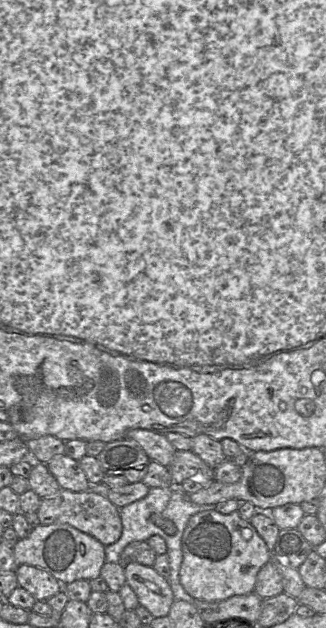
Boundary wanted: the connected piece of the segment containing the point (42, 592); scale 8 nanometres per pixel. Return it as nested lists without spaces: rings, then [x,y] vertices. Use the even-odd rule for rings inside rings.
[[[19,565],[16,577],[18,587],[30,593],[36,601],[47,601],[64,587],[48,572],[29,565]]]

